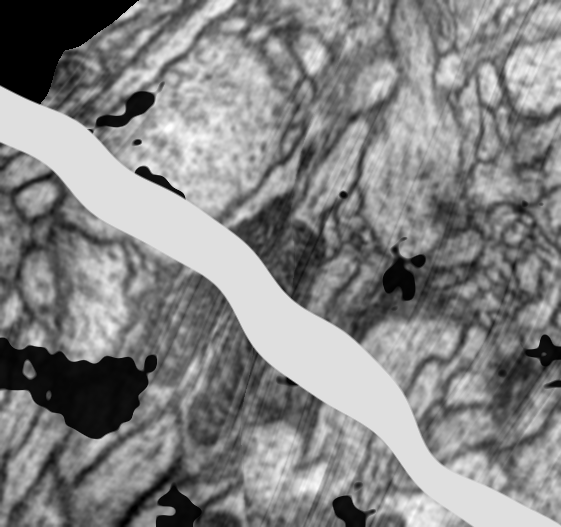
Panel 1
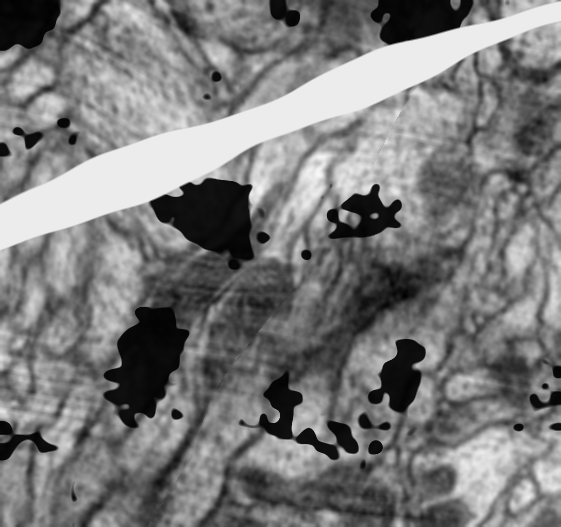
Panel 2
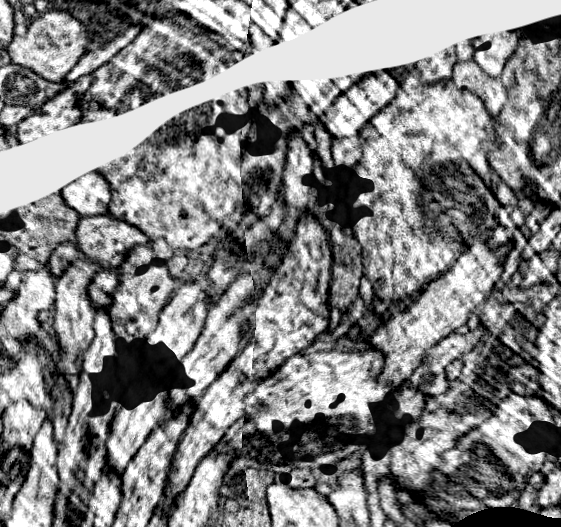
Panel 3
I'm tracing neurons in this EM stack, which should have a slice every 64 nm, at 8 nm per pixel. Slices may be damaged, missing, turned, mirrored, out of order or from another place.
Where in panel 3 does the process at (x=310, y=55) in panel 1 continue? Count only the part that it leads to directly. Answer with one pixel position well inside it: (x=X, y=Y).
(x=266, y=12)

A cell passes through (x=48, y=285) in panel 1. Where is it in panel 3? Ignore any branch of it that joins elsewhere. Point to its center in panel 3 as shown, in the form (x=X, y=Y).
(x=103, y=238)

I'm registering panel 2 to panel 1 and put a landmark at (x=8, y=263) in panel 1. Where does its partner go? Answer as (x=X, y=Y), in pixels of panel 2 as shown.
(x=12, y=178)

